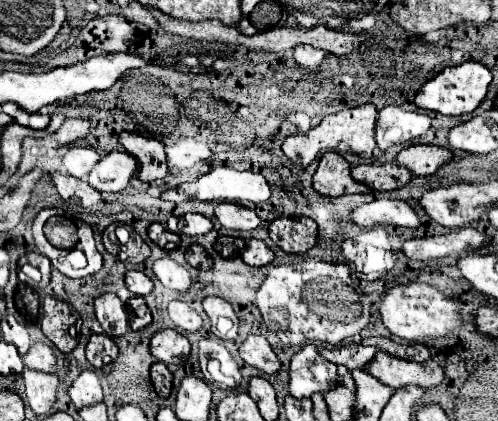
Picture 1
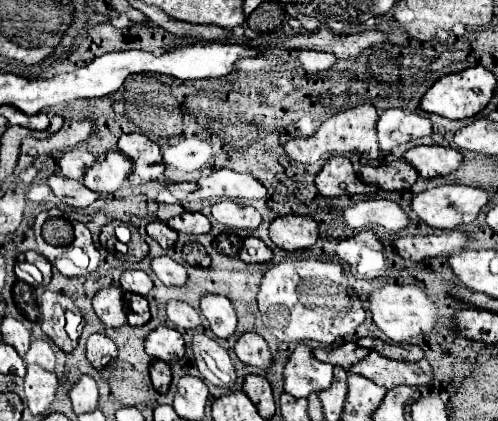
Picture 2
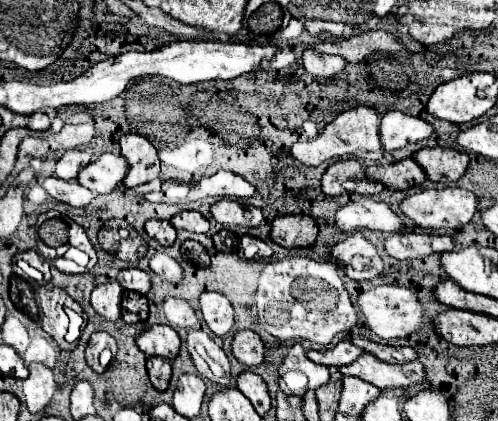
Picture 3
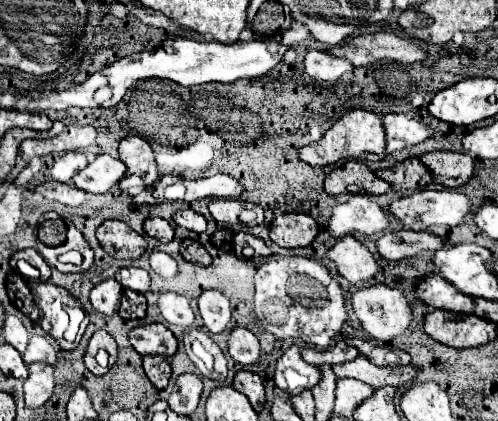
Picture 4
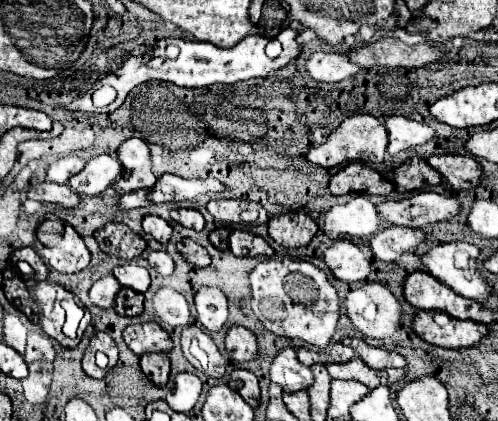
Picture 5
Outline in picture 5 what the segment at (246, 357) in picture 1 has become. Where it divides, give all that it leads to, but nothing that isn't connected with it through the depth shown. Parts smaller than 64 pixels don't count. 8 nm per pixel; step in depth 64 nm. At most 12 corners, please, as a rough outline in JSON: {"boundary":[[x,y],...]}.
{"boundary":[[232,326],[224,338],[230,358],[248,362],[258,352],[256,336]]}

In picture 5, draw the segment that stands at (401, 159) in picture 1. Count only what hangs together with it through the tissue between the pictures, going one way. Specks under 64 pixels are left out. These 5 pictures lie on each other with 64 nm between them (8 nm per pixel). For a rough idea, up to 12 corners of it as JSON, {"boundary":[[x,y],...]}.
{"boundary":[[430,156],[450,188],[480,186],[482,166],[470,156]]}

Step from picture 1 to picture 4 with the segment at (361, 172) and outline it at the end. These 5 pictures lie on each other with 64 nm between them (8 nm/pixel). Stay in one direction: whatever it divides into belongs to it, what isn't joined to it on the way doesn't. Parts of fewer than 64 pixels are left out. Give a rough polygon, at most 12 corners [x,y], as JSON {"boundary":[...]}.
{"boundary":[[418,158],[378,170],[396,192],[424,188],[432,172]]}

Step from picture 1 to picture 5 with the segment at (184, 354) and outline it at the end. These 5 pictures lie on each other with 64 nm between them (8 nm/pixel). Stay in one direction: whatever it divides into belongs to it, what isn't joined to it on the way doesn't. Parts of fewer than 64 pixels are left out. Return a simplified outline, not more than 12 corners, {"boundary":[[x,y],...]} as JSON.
{"boundary":[[156,322],[130,324],[128,348],[142,356],[170,352],[172,340]]}

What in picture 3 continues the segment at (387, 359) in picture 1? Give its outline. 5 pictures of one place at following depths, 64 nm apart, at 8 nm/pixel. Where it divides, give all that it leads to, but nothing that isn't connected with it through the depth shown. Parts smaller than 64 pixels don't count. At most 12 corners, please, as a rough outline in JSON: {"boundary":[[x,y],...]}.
{"boundary":[[366,352],[340,366],[342,376],[380,390],[426,380],[420,360],[384,364]]}

